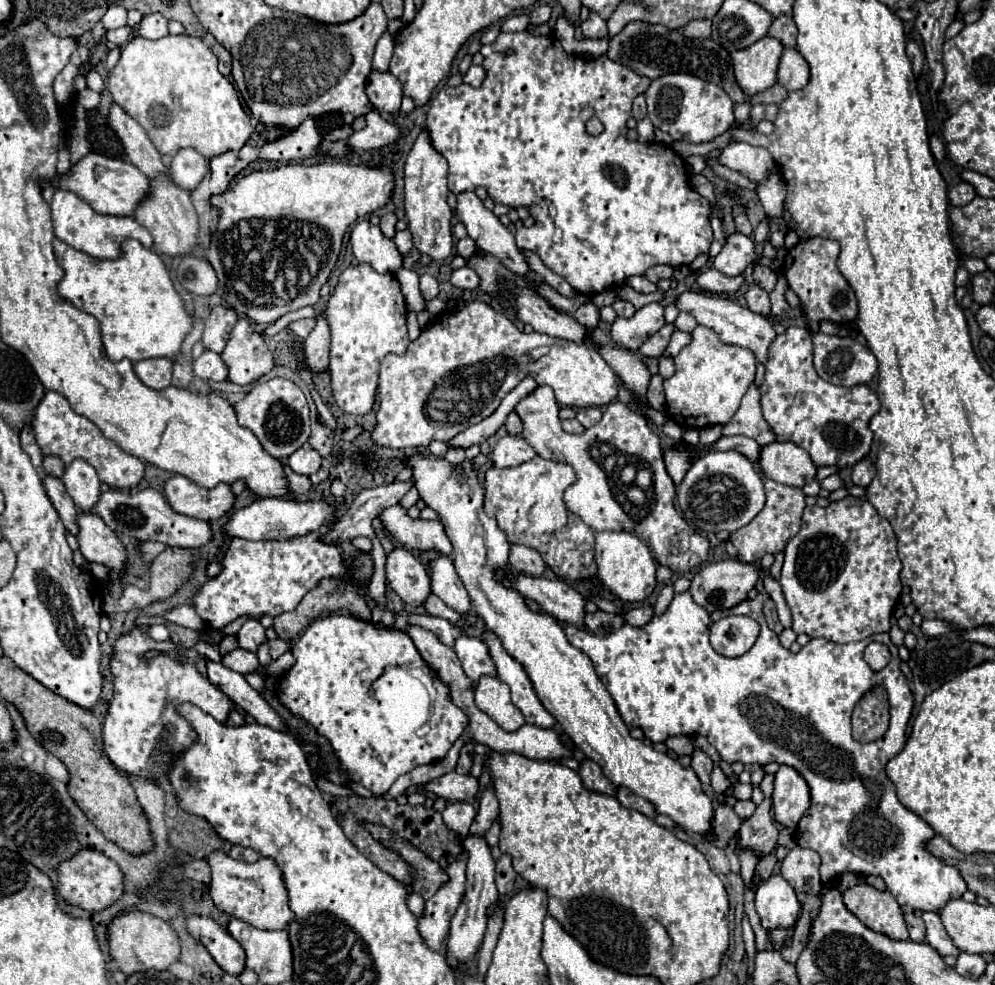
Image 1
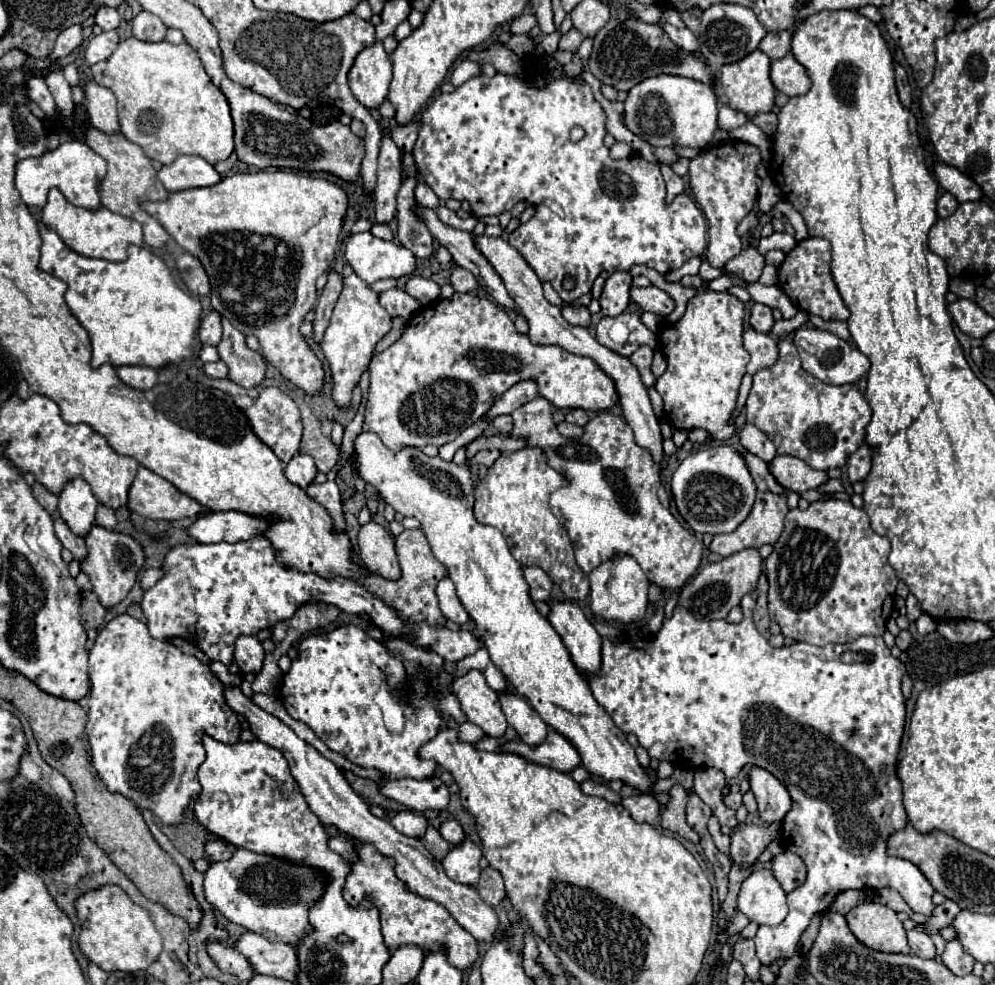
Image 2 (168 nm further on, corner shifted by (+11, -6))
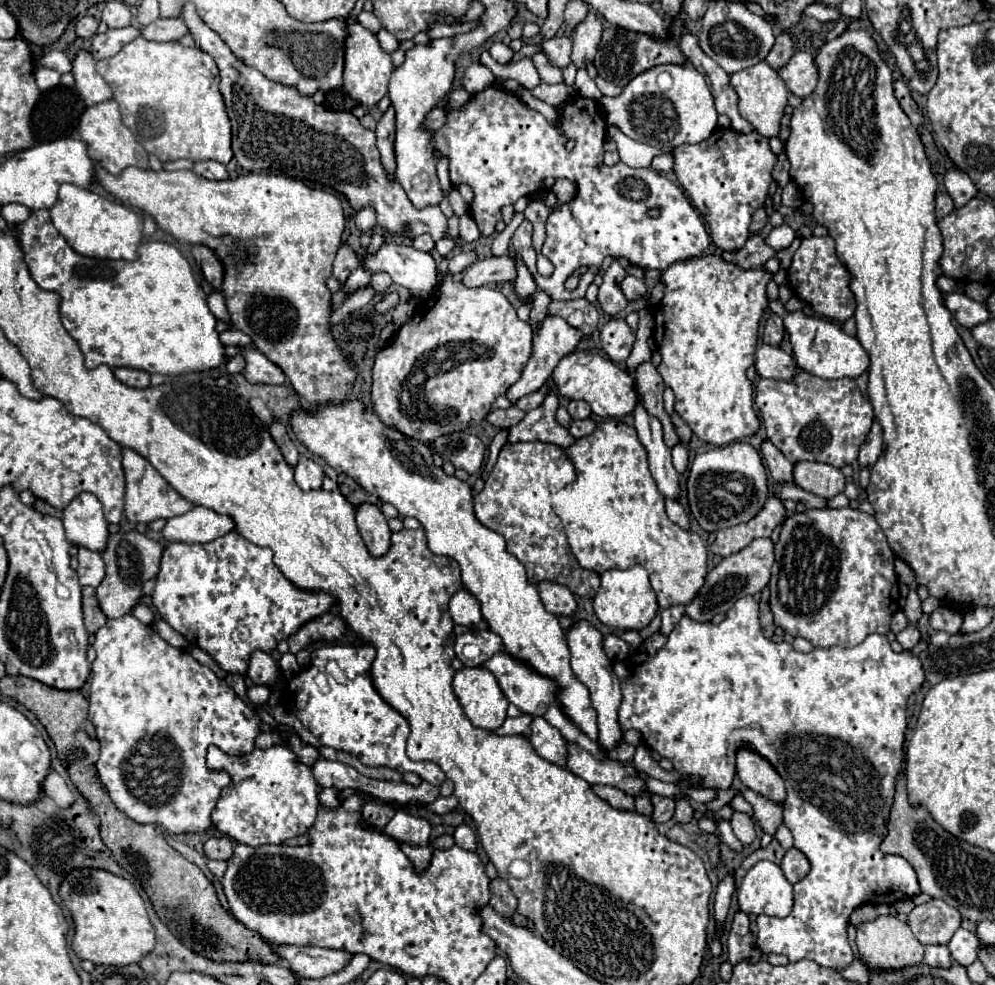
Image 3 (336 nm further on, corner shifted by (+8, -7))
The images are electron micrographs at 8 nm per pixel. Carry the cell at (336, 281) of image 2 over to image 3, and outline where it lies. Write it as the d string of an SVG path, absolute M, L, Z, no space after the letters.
M343 243L343 245L339 247L339 251L337 251L335 261L333 261L333 277L335 277L337 281L345 283L345 279L349 277L349 273L351 273L353 269L357 269L357 267L359 267L359 257L357 257L357 253L355 253L347 243Z

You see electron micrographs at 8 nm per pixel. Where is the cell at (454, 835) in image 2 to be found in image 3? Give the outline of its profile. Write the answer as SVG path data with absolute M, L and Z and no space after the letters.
M459 825L455 829L453 837L455 837L455 843L459 847L463 847L465 851L475 851L477 849L477 837L475 837L475 833L467 825Z

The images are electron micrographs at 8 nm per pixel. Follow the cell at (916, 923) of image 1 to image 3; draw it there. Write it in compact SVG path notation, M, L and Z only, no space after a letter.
M927 945L925 947L925 963L929 967L943 967L943 969L951 967L953 959L951 959L947 945Z

